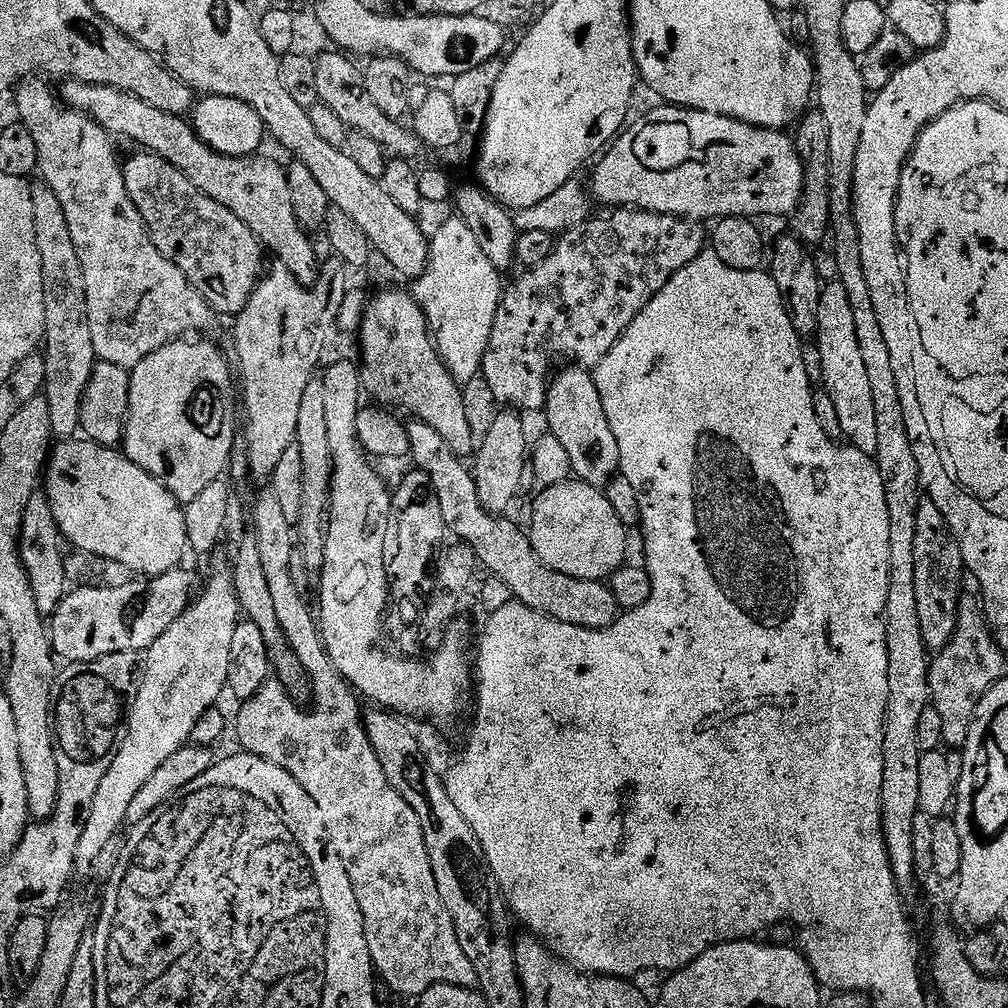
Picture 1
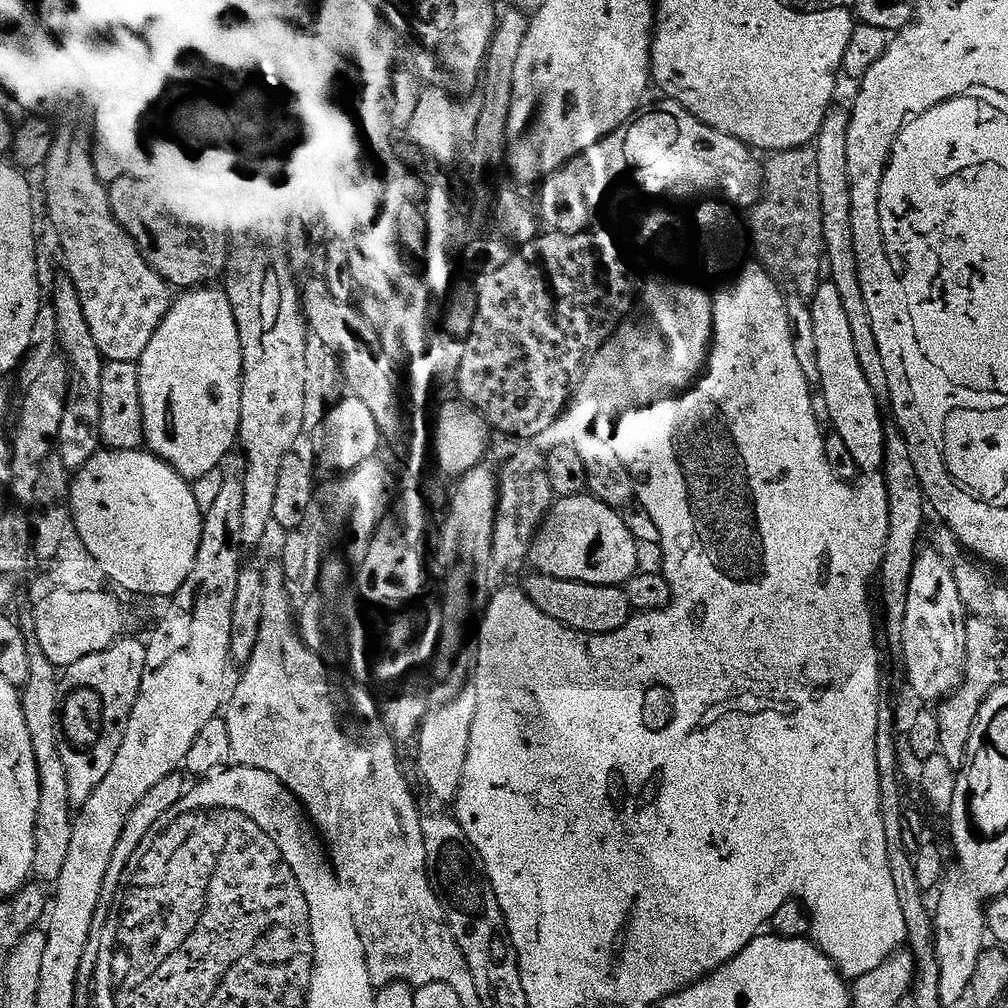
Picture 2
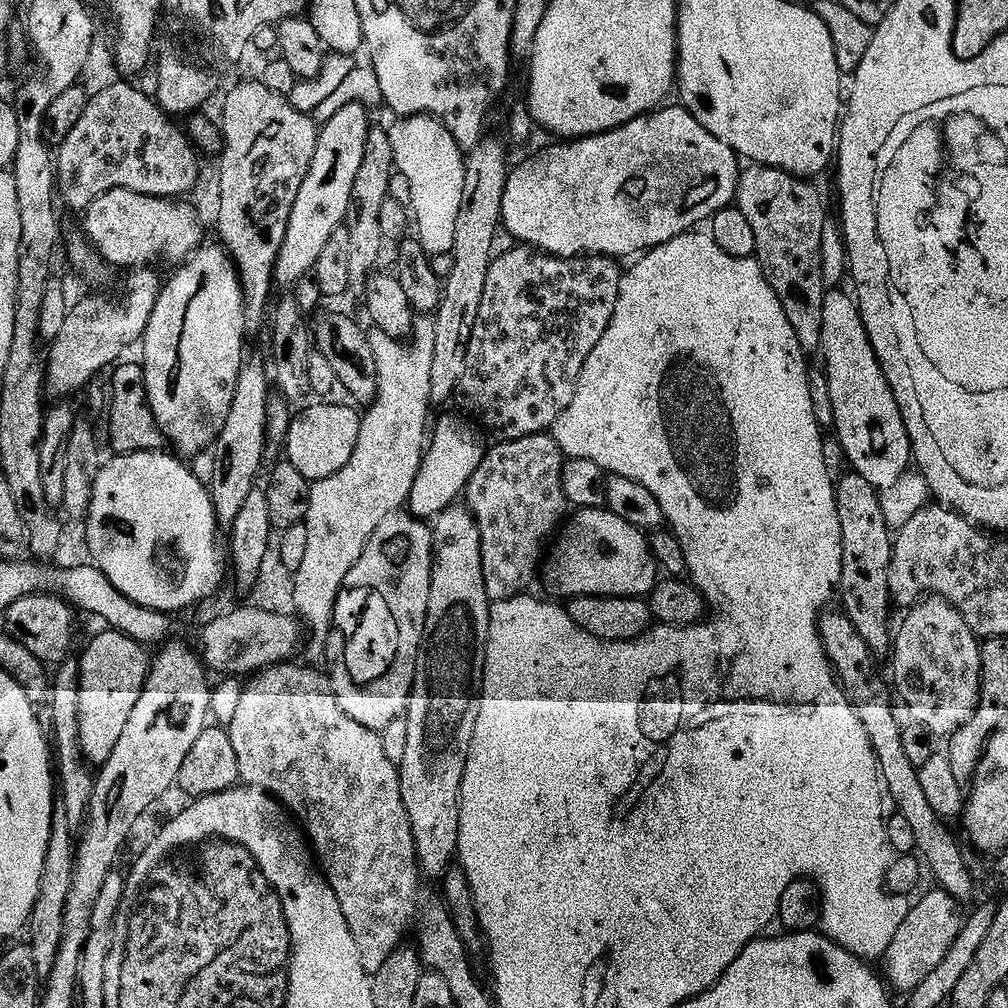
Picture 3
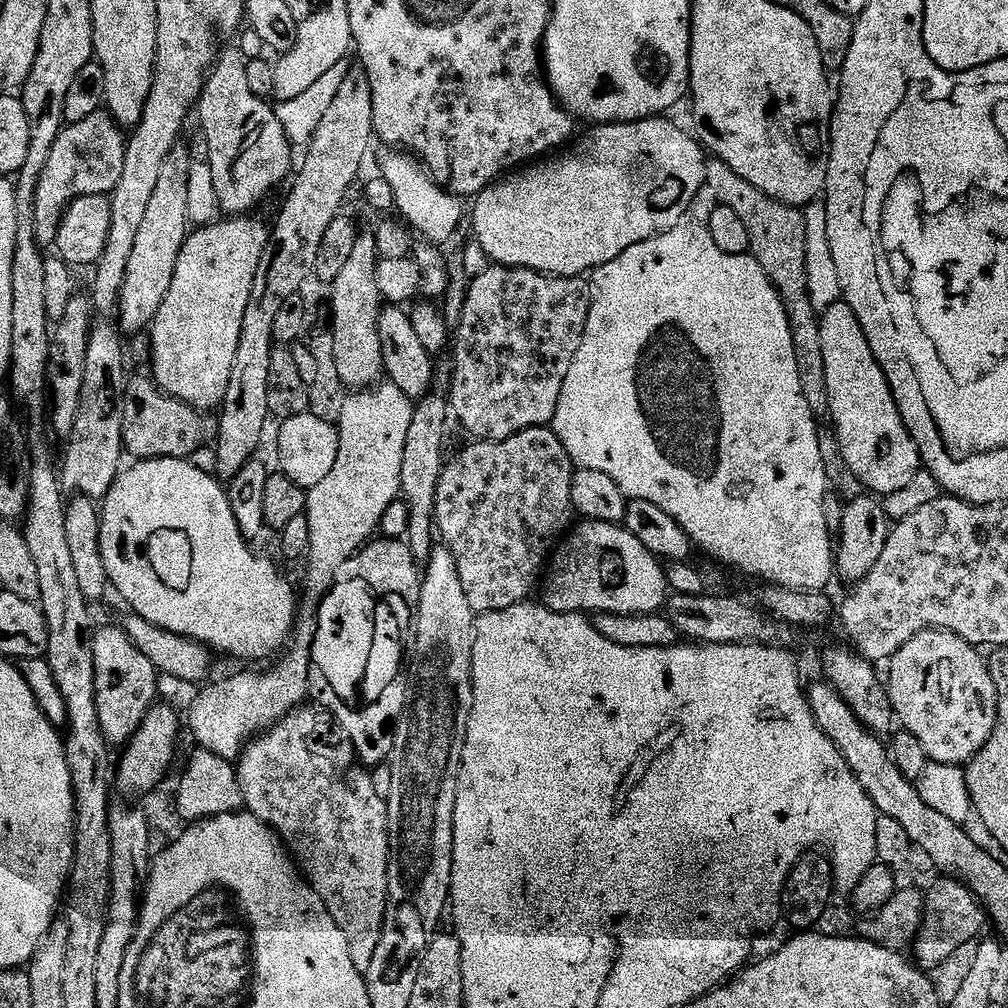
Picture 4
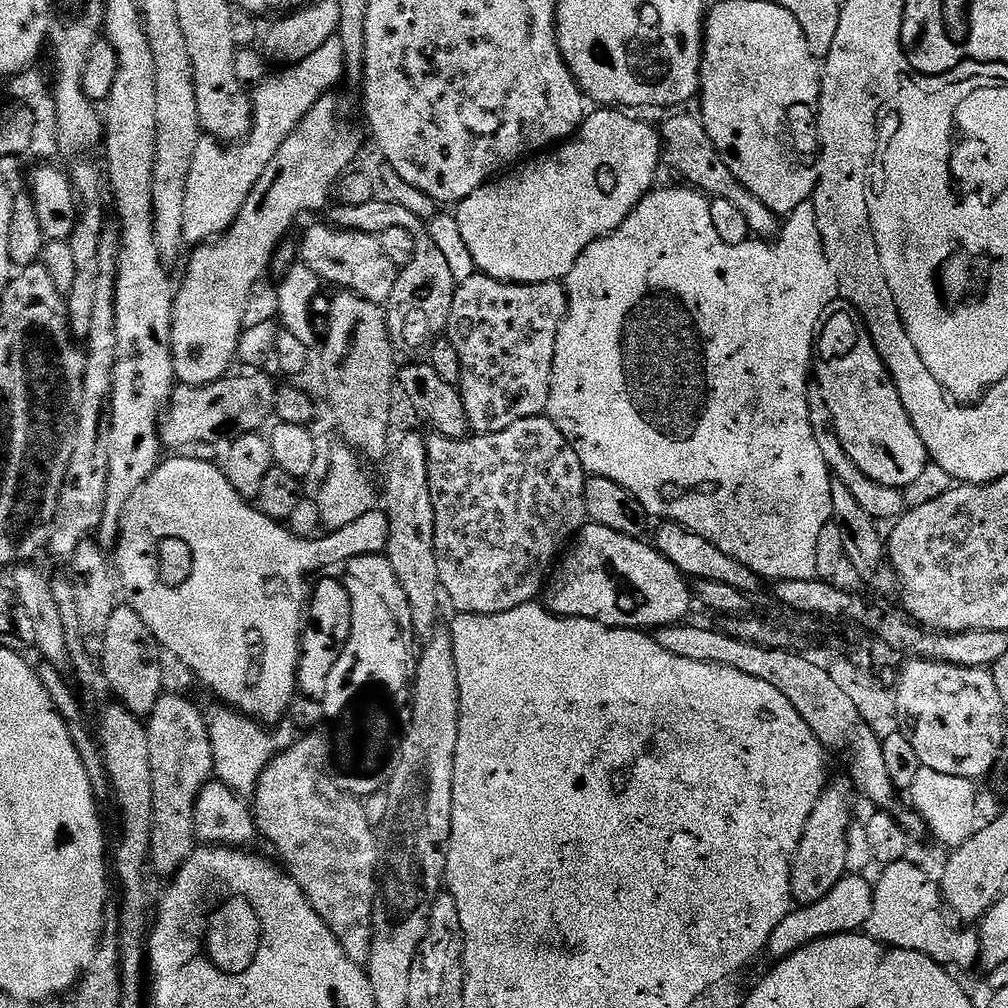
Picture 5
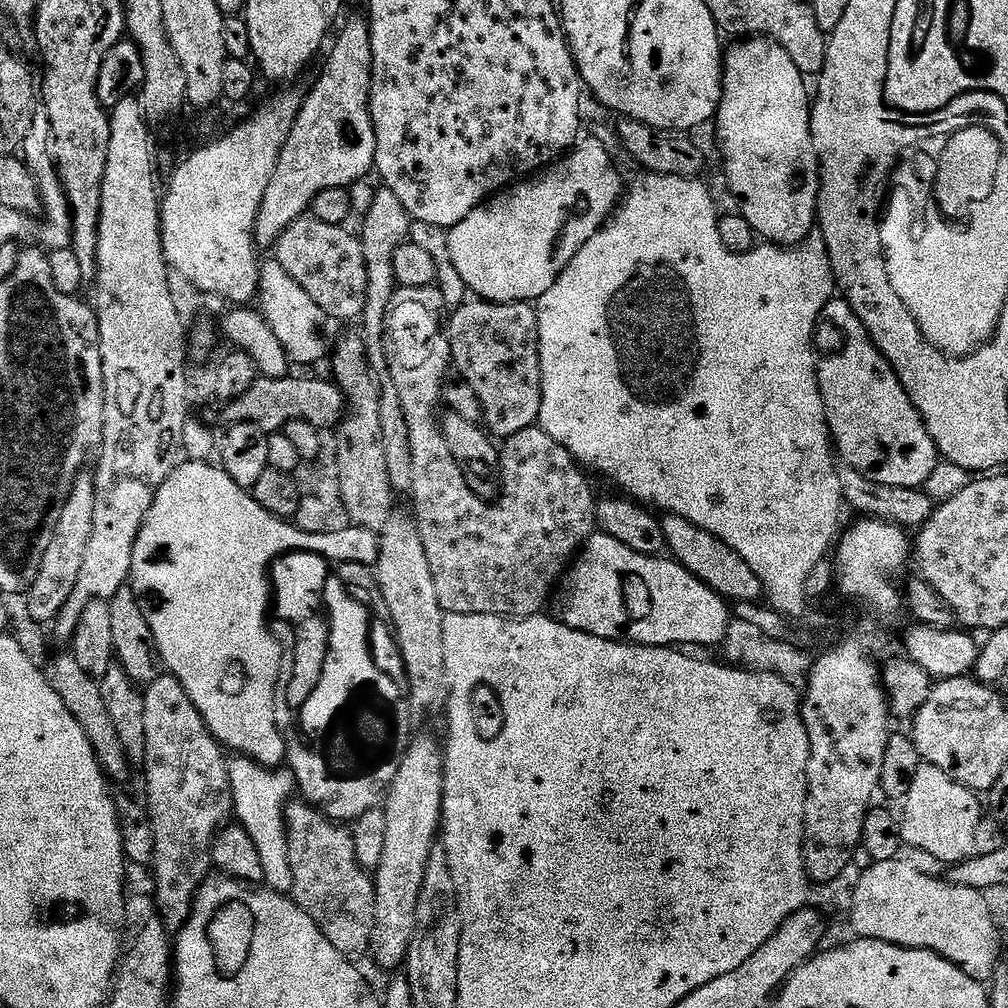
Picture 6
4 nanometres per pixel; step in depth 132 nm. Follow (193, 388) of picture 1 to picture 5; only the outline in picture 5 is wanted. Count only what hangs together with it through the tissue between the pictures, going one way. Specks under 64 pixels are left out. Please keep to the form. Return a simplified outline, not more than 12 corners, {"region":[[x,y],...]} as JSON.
{"region":[[329,94],[172,305],[180,384],[229,375],[252,287],[327,209],[360,136]]}

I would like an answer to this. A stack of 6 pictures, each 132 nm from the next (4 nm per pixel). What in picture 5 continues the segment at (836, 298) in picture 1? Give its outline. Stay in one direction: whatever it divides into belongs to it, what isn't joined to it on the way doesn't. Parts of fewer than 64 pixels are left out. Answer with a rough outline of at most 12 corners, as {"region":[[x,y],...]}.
{"region":[[851,311],[818,332],[815,383],[838,438],[875,483],[930,462]]}

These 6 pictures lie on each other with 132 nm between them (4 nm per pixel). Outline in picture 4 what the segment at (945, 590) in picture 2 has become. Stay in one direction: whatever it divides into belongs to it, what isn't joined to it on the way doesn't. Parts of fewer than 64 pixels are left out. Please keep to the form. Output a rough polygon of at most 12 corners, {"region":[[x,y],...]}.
{"region":[[919,632],[887,665],[895,719],[932,764],[996,725],[977,645]]}

